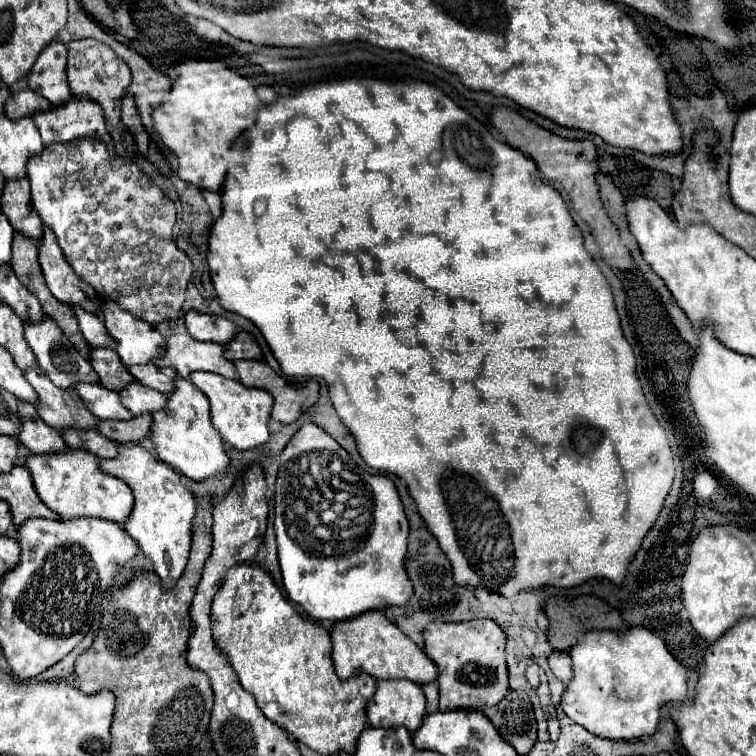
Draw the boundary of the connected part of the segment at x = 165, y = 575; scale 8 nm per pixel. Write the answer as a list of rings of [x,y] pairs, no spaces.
[[[119,445],[117,459],[103,459],[101,469],[107,475],[123,479],[135,497],[133,511],[125,523],[125,531],[141,545],[145,557],[151,561],[153,571],[159,575],[163,589],[167,591],[171,583],[181,579],[193,539],[193,517],[197,511],[197,503],[193,493],[183,485],[181,475],[177,475],[171,467],[165,467],[159,459],[155,459],[141,445]]]

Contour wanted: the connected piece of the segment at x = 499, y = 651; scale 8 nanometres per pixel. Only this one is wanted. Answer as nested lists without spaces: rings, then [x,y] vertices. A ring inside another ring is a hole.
[[[491,619],[461,623],[431,623],[425,629],[425,653],[439,667],[441,711],[475,709],[497,705],[509,691],[509,671],[505,661],[505,631]]]

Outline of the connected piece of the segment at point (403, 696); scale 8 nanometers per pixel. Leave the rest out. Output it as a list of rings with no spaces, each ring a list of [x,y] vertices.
[[[407,679],[397,683],[377,681],[377,691],[367,703],[367,717],[371,727],[407,727],[413,733],[425,719],[425,703],[425,693],[417,683],[409,683]]]

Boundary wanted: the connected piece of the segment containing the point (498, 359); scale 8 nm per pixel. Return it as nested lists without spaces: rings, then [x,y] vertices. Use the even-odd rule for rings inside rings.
[[[343,77],[343,79],[341,79],[341,81],[339,81],[339,79],[329,79],[329,81],[317,81],[317,83],[311,83],[311,85],[305,85],[305,87],[299,87],[299,89],[297,89],[297,91],[293,91],[293,93],[291,93],[291,95],[277,95],[277,99],[275,99],[275,101],[273,101],[273,103],[269,103],[269,105],[265,105],[265,107],[263,107],[263,109],[261,109],[261,113],[257,113],[257,117],[255,117],[255,123],[253,123],[253,126],[252,126],[252,127],[250,127],[250,128],[248,128],[248,129],[247,129],[247,130],[245,130],[245,131],[244,131],[244,132],[243,132],[243,133],[242,133],[242,134],[241,134],[241,135],[240,135],[240,136],[239,136],[239,137],[238,137],[238,138],[237,138],[237,139],[236,139],[236,140],[235,140],[235,141],[234,141],[234,142],[233,142],[233,144],[232,144],[232,145],[231,145],[231,147],[230,147],[230,148],[229,148],[229,149],[228,149],[228,150],[227,150],[227,151],[225,151],[225,154],[224,154],[224,157],[223,157],[223,161],[224,161],[224,163],[225,163],[225,165],[226,165],[226,167],[227,167],[227,174],[226,174],[226,175],[225,175],[225,183],[223,183],[223,187],[221,187],[221,191],[219,191],[219,195],[221,195],[221,203],[223,203],[223,209],[221,209],[221,215],[219,215],[219,219],[215,219],[215,223],[213,223],[213,227],[211,227],[211,233],[209,233],[209,251],[207,251],[207,263],[209,263],[209,271],[211,271],[211,281],[213,281],[213,287],[215,287],[215,291],[217,291],[217,295],[219,295],[219,299],[221,299],[221,305],[223,305],[223,309],[227,309],[227,311],[233,311],[233,313],[239,313],[239,315],[241,315],[241,317],[245,317],[245,319],[249,319],[249,321],[253,321],[253,323],[255,323],[255,325],[257,325],[257,329],[259,329],[259,331],[261,331],[261,333],[263,333],[263,337],[265,337],[265,341],[267,341],[267,345],[269,345],[269,347],[271,347],[271,351],[273,351],[273,355],[275,355],[275,359],[277,359],[277,361],[279,361],[279,365],[281,365],[281,369],[283,369],[283,371],[285,371],[285,373],[287,373],[287,375],[291,375],[291,377],[321,377],[321,379],[325,379],[325,383],[327,383],[327,389],[329,389],[329,395],[331,395],[331,403],[333,403],[333,407],[335,407],[335,411],[337,411],[337,415],[339,415],[339,419],[341,419],[341,421],[343,421],[343,423],[345,423],[345,427],[347,427],[347,429],[349,429],[349,431],[351,431],[351,433],[353,433],[353,437],[355,437],[355,441],[357,441],[357,449],[359,449],[359,453],[361,453],[361,457],[363,457],[363,461],[365,461],[365,463],[367,463],[367,465],[369,465],[369,467],[371,467],[371,469],[375,469],[375,471],[379,471],[379,469],[381,469],[381,471],[383,471],[383,473],[393,473],[393,475],[397,475],[397,477],[401,477],[401,479],[405,479],[405,483],[407,483],[407,487],[409,487],[409,493],[411,493],[411,497],[413,497],[413,499],[415,499],[415,503],[417,503],[417,507],[419,507],[419,515],[421,515],[421,517],[423,517],[423,519],[425,519],[425,523],[427,523],[427,527],[429,527],[429,531],[431,531],[431,533],[433,533],[433,535],[435,535],[435,537],[437,537],[437,541],[439,541],[439,545],[441,545],[441,549],[443,549],[443,551],[445,551],[445,555],[447,555],[447,557],[449,557],[449,561],[451,561],[451,565],[453,565],[453,579],[455,579],[455,583],[459,583],[459,585],[467,585],[467,587],[477,587],[477,585],[483,585],[483,587],[485,587],[485,589],[489,589],[489,591],[497,591],[497,593],[501,593],[501,595],[503,595],[503,597],[509,597],[509,595],[513,595],[513,593],[517,593],[517,591],[523,591],[523,589],[535,589],[535,587],[541,587],[541,585],[555,585],[555,587],[573,587],[573,585],[581,585],[581,583],[585,583],[585,581],[591,581],[591,579],[609,579],[609,581],[613,581],[613,583],[615,583],[615,585],[621,585],[621,581],[623,581],[623,577],[625,577],[625,569],[627,569],[627,563],[629,563],[629,561],[631,561],[631,559],[633,559],[633,555],[635,555],[635,551],[637,551],[637,549],[639,549],[639,545],[641,545],[641,541],[643,541],[643,537],[645,537],[645,535],[647,535],[647,531],[649,531],[649,529],[651,529],[651,525],[653,525],[653,521],[655,521],[655,519],[657,519],[657,515],[659,515],[659,511],[661,511],[661,507],[663,507],[663,499],[665,499],[665,495],[667,495],[667,493],[669,493],[669,487],[671,487],[671,481],[673,481],[673,477],[675,477],[675,465],[673,465],[673,457],[671,457],[671,449],[669,449],[669,443],[667,443],[667,435],[665,435],[665,431],[663,431],[663,427],[661,427],[661,425],[659,425],[659,423],[657,423],[657,419],[655,419],[655,415],[653,415],[653,413],[651,413],[651,411],[649,411],[649,405],[647,405],[647,403],[645,403],[645,397],[643,397],[643,395],[641,395],[641,385],[639,385],[639,379],[637,379],[637,375],[635,375],[635,357],[633,357],[633,349],[631,349],[631,347],[629,347],[629,343],[627,343],[627,341],[625,341],[625,337],[623,337],[623,335],[621,335],[621,325],[619,325],[619,315],[617,315],[617,311],[615,311],[615,305],[613,305],[613,295],[611,295],[611,289],[609,289],[609,283],[607,283],[607,279],[605,279],[605,277],[603,277],[603,273],[601,273],[601,271],[599,271],[599,267],[597,267],[597,265],[595,265],[595,261],[593,261],[593,259],[591,259],[591,255],[589,255],[589,253],[587,253],[587,251],[585,251],[585,247],[583,247],[583,239],[581,239],[581,231],[579,231],[579,227],[577,227],[577,225],[575,225],[575,221],[573,221],[573,219],[571,219],[571,215],[569,215],[569,211],[567,211],[567,205],[565,205],[565,201],[563,201],[563,199],[561,199],[561,195],[559,195],[559,191],[557,191],[557,189],[555,189],[555,187],[551,187],[551,185],[549,185],[549,183],[543,183],[543,181],[541,181],[541,179],[539,179],[539,177],[537,177],[537,175],[531,175],[531,173],[539,173],[539,171],[537,171],[537,165],[535,165],[535,161],[533,161],[533,159],[531,159],[531,157],[527,157],[527,155],[523,155],[523,153],[521,153],[521,151],[519,151],[519,149],[515,149],[515,147],[511,147],[511,145],[507,145],[507,143],[503,143],[503,141],[497,141],[497,139],[495,139],[495,137],[493,137],[493,135],[491,135],[491,131],[489,131],[489,129],[487,129],[487,127],[485,127],[485,125],[483,125],[483,123],[481,123],[481,121],[477,121],[477,119],[475,119],[475,117],[473,117],[473,115],[469,115],[469,113],[467,113],[467,111],[465,111],[465,109],[461,109],[461,107],[459,107],[459,105],[457,105],[457,103],[455,103],[455,101],[453,101],[453,99],[451,99],[451,97],[449,97],[449,95],[445,95],[445,93],[443,93],[443,91],[441,91],[441,89],[439,89],[439,87],[435,87],[435,85],[431,85],[431,83],[427,83],[427,81],[413,81],[413,79],[399,79],[399,81],[385,81],[385,79],[373,79],[373,77]],[[257,201],[265,201],[265,211],[261,211],[261,213],[257,213],[257,211],[255,211],[255,205],[257,205]]]

